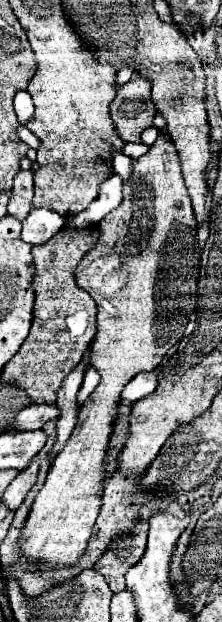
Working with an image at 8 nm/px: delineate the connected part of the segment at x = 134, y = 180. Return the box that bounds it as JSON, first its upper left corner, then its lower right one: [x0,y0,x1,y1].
[18,132,200,570]

